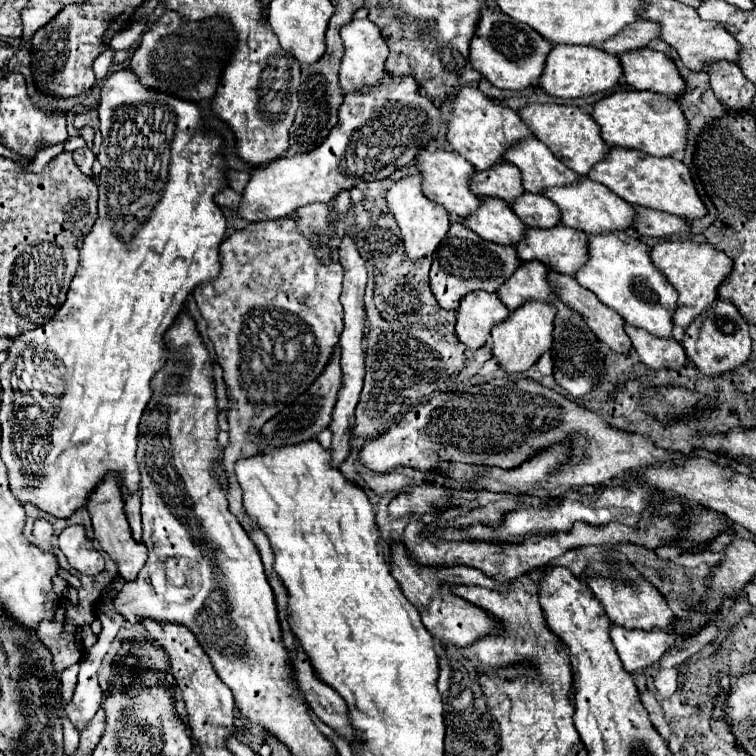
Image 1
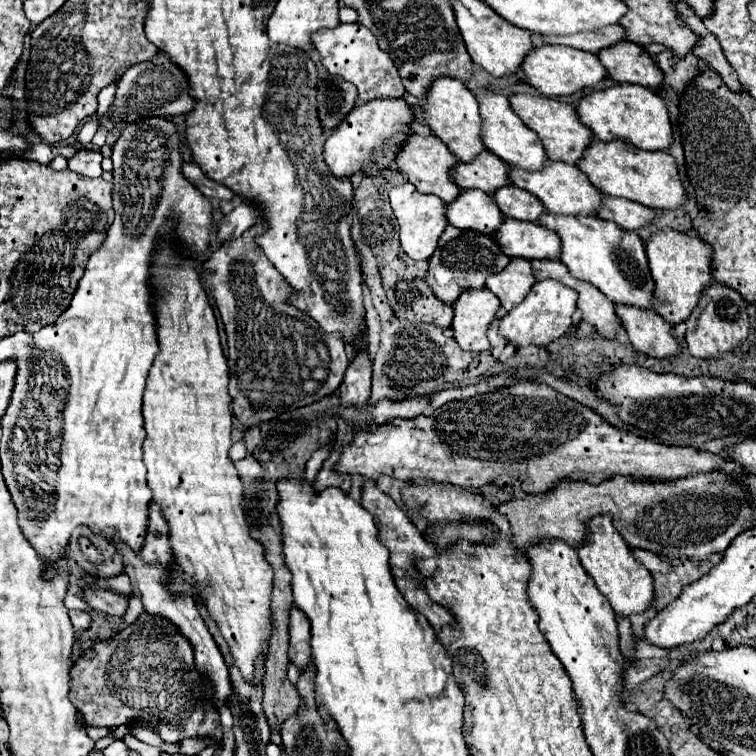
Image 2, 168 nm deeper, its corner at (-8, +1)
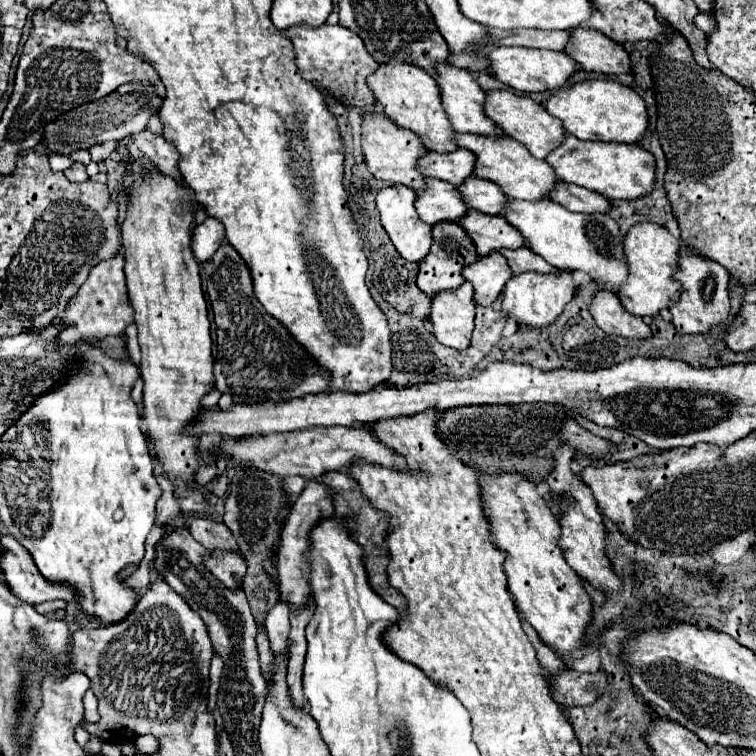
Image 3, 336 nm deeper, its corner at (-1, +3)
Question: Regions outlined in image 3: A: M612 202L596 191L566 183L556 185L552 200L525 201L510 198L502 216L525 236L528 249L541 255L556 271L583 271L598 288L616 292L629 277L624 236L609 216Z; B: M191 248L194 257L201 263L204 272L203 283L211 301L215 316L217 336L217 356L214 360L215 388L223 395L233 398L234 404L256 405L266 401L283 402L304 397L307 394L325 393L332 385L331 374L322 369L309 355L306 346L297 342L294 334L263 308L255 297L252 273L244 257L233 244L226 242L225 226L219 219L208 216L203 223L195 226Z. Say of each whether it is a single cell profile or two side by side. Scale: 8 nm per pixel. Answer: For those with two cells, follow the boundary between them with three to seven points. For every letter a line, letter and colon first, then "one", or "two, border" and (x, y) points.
A: two, border (551, 200), (562, 204), (568, 210), (579, 213), (599, 212), (608, 214)
B: two, border (225, 242), (213, 253), (201, 263)

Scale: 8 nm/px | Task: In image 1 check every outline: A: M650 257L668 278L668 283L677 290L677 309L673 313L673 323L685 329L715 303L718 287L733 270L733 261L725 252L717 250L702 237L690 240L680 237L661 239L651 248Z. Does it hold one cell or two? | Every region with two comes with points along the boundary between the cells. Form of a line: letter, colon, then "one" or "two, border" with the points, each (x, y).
A: one

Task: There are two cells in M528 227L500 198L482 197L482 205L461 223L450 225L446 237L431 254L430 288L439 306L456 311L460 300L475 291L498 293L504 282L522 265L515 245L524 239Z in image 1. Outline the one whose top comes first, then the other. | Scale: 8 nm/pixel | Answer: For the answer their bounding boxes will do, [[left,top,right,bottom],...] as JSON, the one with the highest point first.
[[462,197,528,247],[430,222,522,311]]

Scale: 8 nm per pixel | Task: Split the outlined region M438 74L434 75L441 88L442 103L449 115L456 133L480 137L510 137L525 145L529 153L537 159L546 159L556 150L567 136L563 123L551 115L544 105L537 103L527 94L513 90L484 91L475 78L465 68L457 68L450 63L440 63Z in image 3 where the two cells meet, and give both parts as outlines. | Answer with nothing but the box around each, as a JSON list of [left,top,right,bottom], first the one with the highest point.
[[434,63,508,137],[484,89,567,159]]

